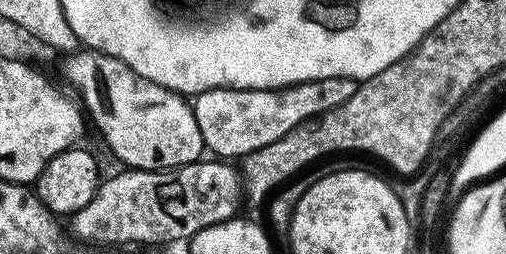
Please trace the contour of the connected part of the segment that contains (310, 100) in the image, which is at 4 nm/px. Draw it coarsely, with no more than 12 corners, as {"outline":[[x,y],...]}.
{"outline":[[354,78],[219,86],[191,107],[205,147],[239,159],[346,104]]}

